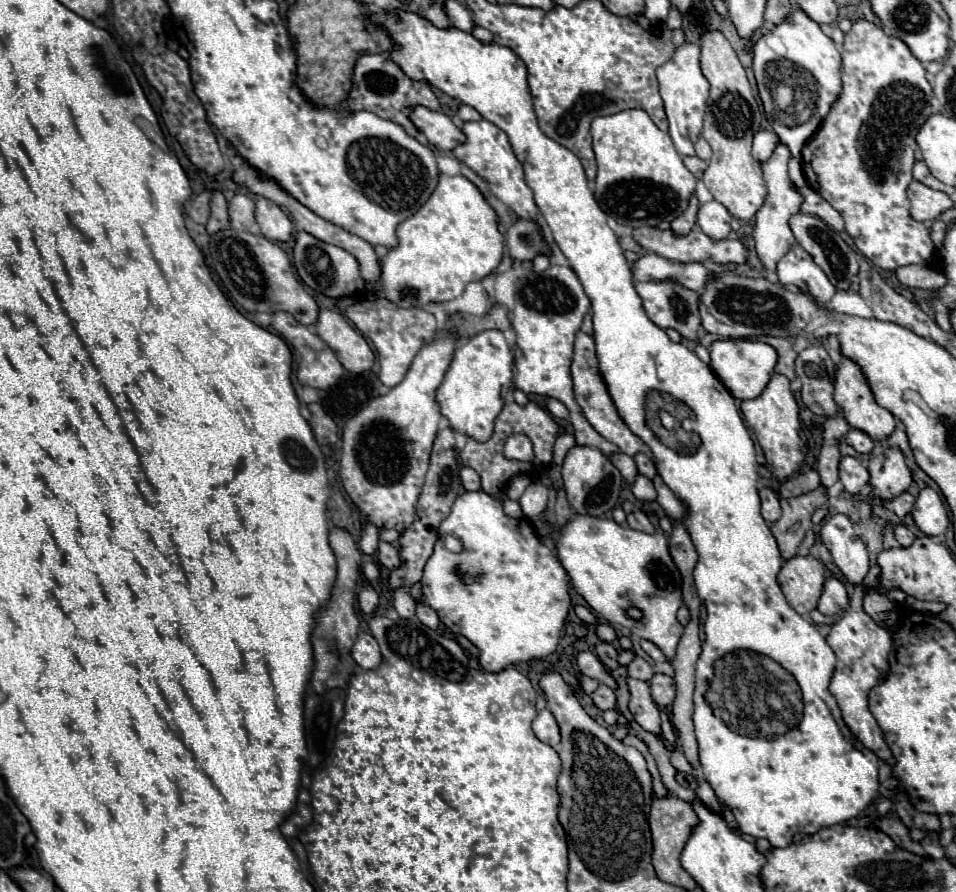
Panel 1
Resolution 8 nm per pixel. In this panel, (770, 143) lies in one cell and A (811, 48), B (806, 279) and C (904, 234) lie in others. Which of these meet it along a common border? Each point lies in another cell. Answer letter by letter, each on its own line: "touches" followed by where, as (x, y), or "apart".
A: touches (776, 135)
B: apart
C: apart

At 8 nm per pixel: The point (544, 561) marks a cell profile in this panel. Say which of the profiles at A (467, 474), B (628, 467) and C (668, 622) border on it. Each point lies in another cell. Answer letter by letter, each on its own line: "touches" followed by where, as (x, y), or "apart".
A: touches (471, 491)
B: apart
C: touches (563, 566)

